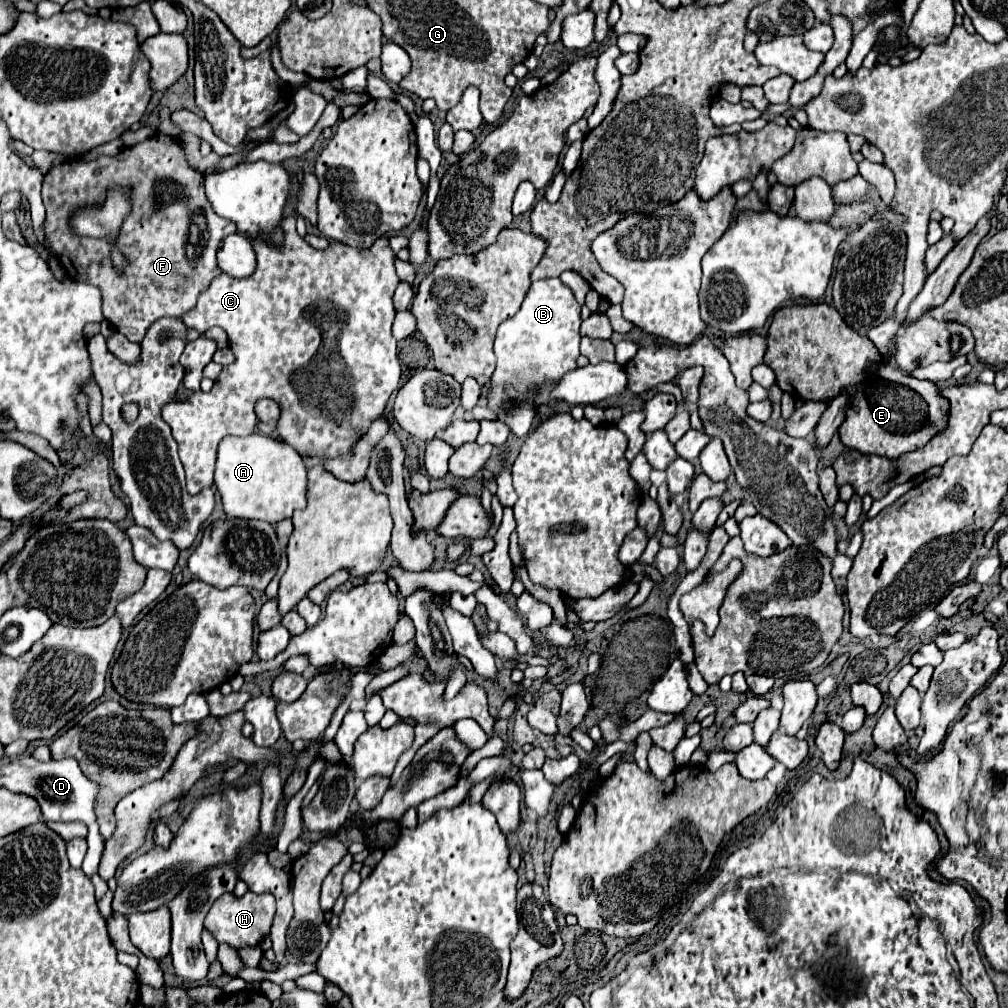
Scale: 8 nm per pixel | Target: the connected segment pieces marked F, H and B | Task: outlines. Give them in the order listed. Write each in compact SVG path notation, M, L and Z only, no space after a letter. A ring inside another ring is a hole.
M162 133L132 147L124 147L114 157L98 157L96 161L72 159L54 165L44 177L42 201L46 207L42 231L48 249L62 261L70 279L94 285L102 291L102 313L106 321L116 329L116 323L122 319L122 329L118 333L124 333L135 343L142 342L148 327L160 317L182 319L194 309L198 297L210 287L212 279L222 275L216 263L222 239L236 233L232 221L214 213L206 197L204 175L188 163L180 141ZM116 183L124 185L134 197L134 209L124 221L118 237L120 249L124 249L132 261L128 273L116 273L116 269L112 269L106 257L106 241L76 237L68 229L68 213L76 209L76 205L100 203L106 189Z
M224 893L218 897L212 905L212 909L206 915L206 929L214 935L218 943L226 943L234 949L244 949L244 947L256 947L270 935L270 927L274 921L276 913L276 901L272 895L258 895L258 893L244 893L242 897L236 897L234 893Z
M560 279L534 281L514 317L502 321L494 341L496 371L486 389L488 409L506 421L516 437L530 433L538 405L534 403L542 385L556 383L566 373L574 371L580 355L580 303L574 291Z

